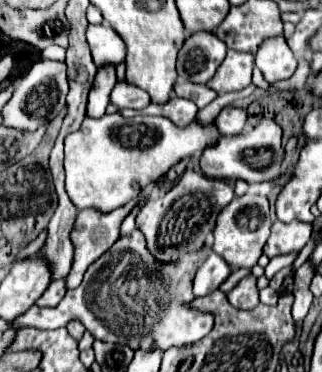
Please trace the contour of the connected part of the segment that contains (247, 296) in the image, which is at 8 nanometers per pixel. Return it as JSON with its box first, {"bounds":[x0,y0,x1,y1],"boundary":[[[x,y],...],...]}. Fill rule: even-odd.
{"bounds":[227,275,259,309],"boundary":[[[247,275],[239,281],[239,285],[227,293],[229,301],[237,309],[255,309],[259,305],[259,289],[257,289],[257,277]]]}

